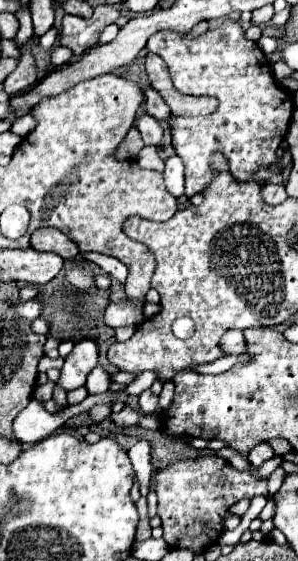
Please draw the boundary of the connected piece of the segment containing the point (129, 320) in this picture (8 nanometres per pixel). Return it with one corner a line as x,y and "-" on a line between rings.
129,297
111,299
105,309
105,323
113,329
137,325
137,319
141,317
143,317
143,303
133,303

